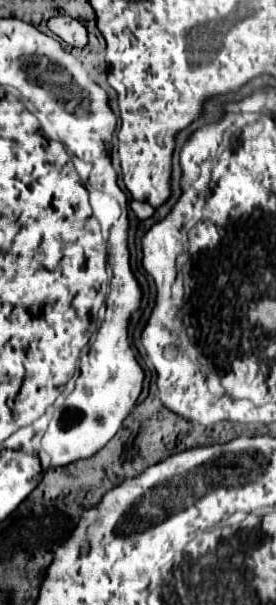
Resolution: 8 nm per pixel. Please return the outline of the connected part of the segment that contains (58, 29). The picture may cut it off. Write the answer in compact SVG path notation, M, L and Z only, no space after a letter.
M55 16L47 22L47 28L59 36L63 42L67 42L69 46L75 46L75 48L83 48L87 44L87 30L85 26L75 20L75 18L69 18L69 16Z

